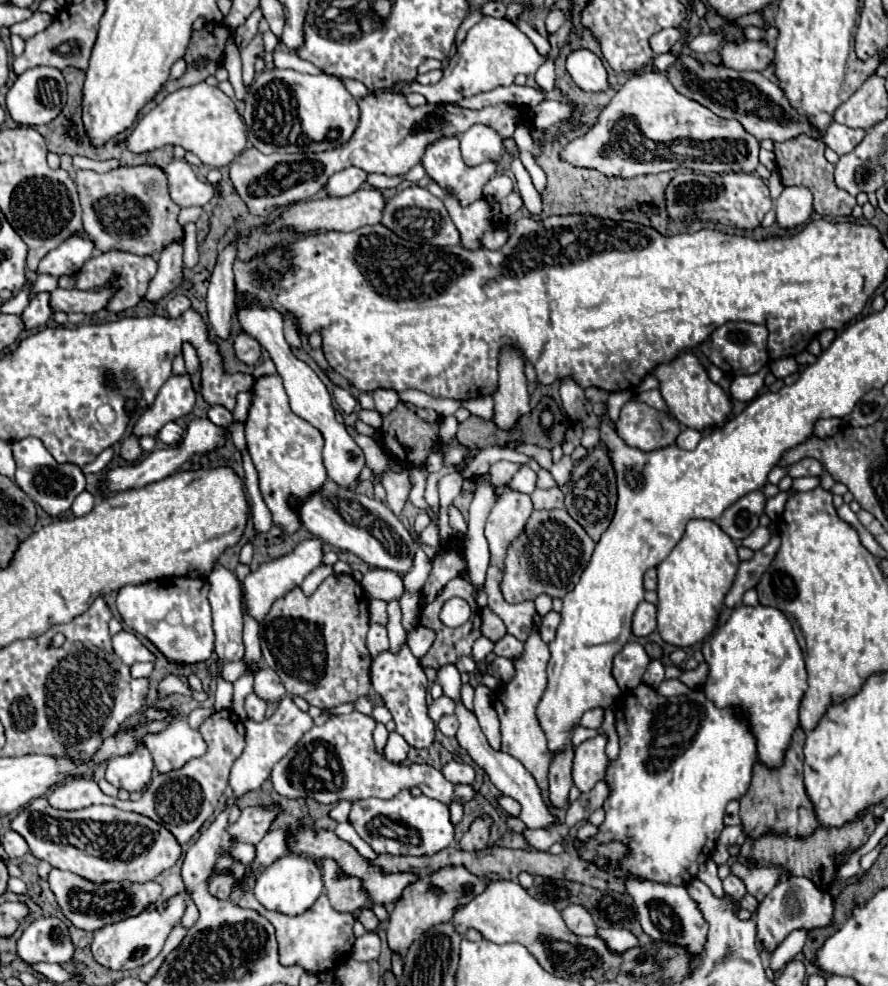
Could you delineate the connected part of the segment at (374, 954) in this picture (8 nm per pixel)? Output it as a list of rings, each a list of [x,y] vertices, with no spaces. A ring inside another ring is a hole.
[[[366,933],[354,941],[350,957],[356,961],[374,961],[380,955],[380,937],[376,933]]]

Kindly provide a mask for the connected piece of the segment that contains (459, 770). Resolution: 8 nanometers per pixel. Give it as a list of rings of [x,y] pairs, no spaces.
[[[450,761],[446,767],[444,767],[444,777],[450,781],[450,783],[464,783],[464,785],[470,785],[474,781],[474,769],[470,765],[464,765],[464,763],[456,763],[456,761]]]

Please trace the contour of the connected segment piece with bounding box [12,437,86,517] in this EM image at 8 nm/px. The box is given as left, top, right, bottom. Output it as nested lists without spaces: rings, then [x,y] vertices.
[[[26,437],[26,439],[14,441],[12,453],[14,453],[14,461],[16,461],[16,483],[18,483],[18,487],[34,503],[38,503],[46,513],[50,513],[52,517],[68,511],[74,497],[78,497],[86,487],[84,473],[70,463],[58,465],[56,459],[46,451],[42,441],[36,437]]]

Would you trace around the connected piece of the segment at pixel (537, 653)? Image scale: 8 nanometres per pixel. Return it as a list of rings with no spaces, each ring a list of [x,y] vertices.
[[[532,631],[528,641],[524,643],[524,653],[518,661],[514,661],[516,675],[512,681],[504,683],[500,691],[494,695],[494,709],[500,717],[500,731],[502,731],[502,751],[514,755],[536,779],[542,791],[548,789],[548,767],[550,767],[550,751],[546,747],[546,735],[536,719],[536,707],[546,689],[546,663],[550,659],[548,645],[540,639],[538,631]]]

